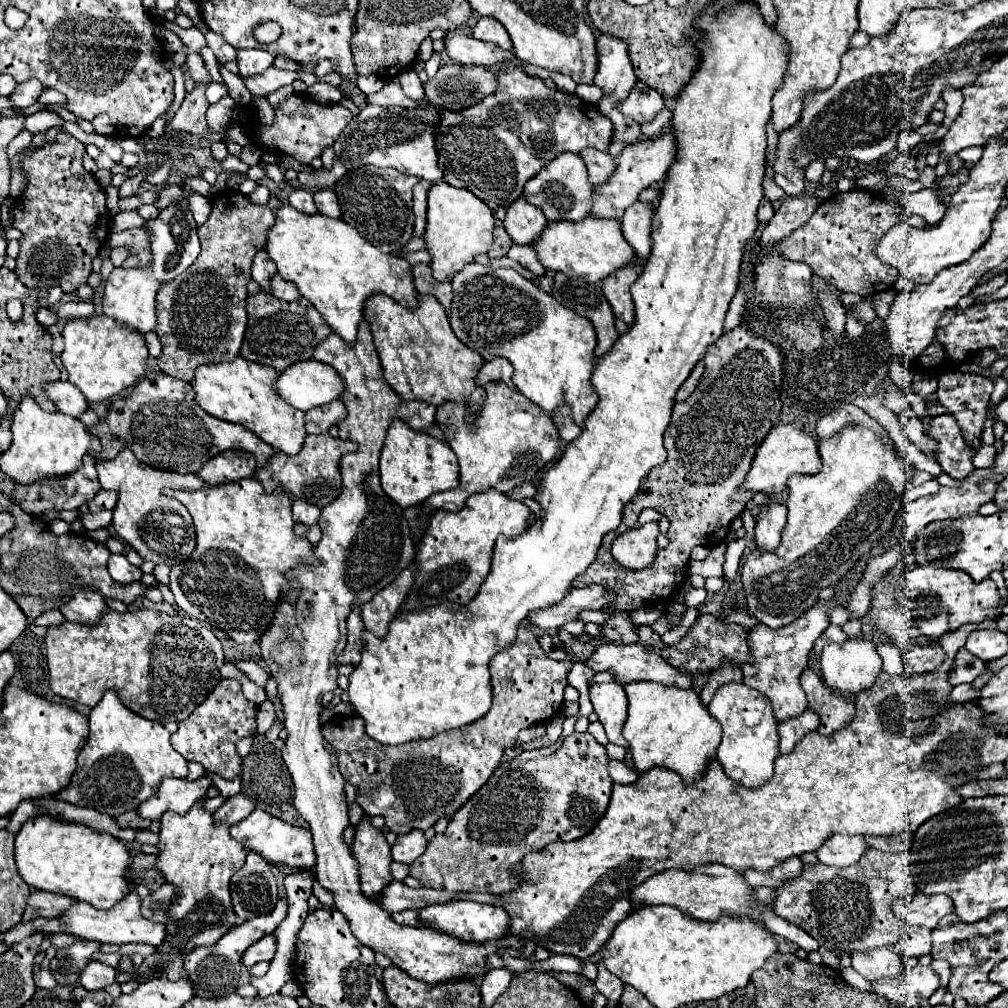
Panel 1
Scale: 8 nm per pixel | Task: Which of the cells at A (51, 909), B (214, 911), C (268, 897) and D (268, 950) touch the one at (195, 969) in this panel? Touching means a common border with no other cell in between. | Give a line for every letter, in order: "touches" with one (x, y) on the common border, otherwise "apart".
A: apart
B: touches (213, 943)
C: touches (260, 915)
D: touches (252, 944)

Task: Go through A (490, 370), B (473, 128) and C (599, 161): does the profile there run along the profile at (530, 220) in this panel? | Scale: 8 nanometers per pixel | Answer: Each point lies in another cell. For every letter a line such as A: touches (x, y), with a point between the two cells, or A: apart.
A: apart
B: touches (515, 201)
C: apart

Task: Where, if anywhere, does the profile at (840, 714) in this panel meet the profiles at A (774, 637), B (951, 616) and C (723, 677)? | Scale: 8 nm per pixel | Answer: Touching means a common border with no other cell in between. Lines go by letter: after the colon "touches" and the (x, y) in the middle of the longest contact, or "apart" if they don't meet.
A: touches (803, 689)
B: apart
C: apart

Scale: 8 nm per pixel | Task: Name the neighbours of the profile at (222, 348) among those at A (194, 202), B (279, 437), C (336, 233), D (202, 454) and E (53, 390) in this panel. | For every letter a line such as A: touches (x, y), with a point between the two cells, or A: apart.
A: touches (209, 214)
B: touches (212, 363)
C: touches (268, 230)
D: touches (172, 376)
E: apart

